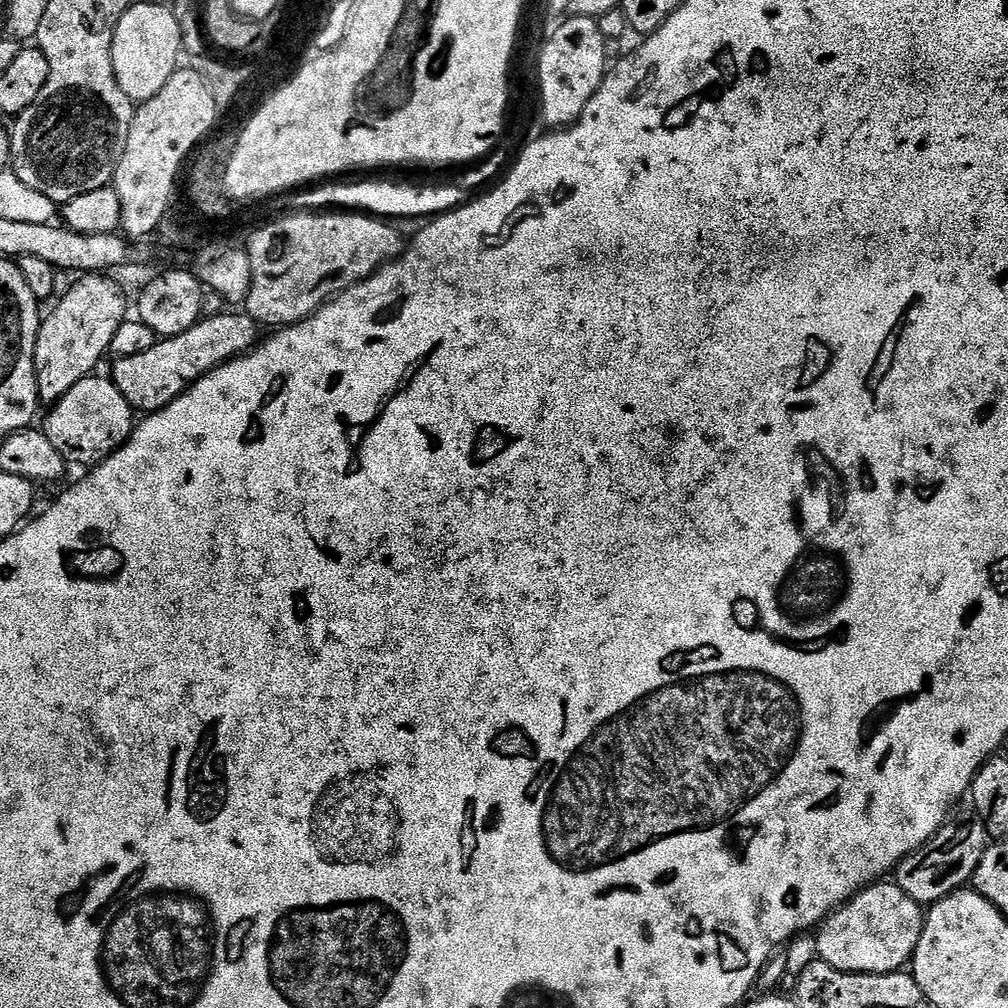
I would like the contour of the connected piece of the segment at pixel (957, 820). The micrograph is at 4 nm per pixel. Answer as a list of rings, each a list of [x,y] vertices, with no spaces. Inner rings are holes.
[[[975,811],[953,815],[926,843],[902,858],[894,869],[894,882],[914,902],[931,906],[952,892],[958,892],[975,877],[984,852],[990,847],[990,837]]]

